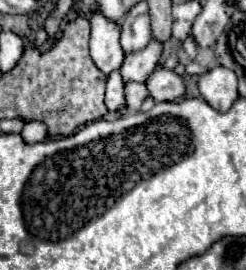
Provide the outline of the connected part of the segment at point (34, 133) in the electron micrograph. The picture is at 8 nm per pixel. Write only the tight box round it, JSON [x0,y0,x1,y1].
[21,121,47,143]

